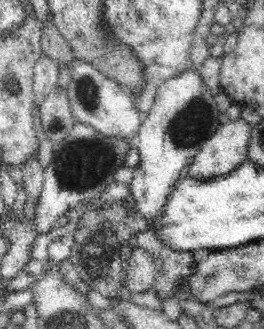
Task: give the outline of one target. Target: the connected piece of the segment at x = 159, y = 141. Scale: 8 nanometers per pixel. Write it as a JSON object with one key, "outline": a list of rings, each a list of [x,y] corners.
{"outline":[[[187,68],[180,76],[167,80],[155,94],[150,112],[145,114],[135,137],[140,154],[137,166],[132,168],[131,183],[128,185],[135,201],[135,209],[153,228],[176,183],[184,175],[187,160],[193,158],[201,143],[213,136],[221,126],[217,103],[203,83],[200,71]]]}

